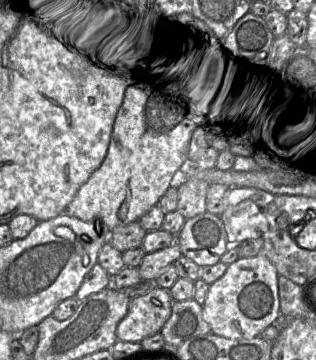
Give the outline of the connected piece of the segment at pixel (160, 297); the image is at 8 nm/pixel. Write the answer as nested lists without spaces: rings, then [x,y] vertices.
[[[155,285],[146,295],[132,298],[127,315],[117,326],[117,339],[140,343],[160,333],[170,318],[173,302],[169,290]]]

